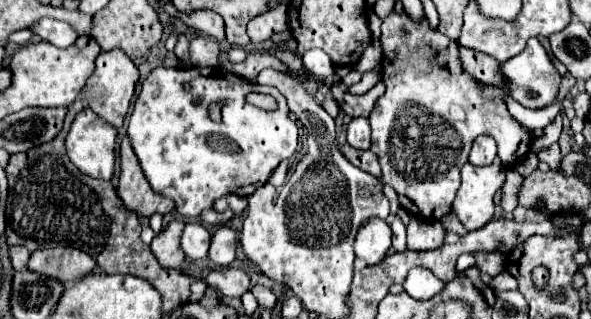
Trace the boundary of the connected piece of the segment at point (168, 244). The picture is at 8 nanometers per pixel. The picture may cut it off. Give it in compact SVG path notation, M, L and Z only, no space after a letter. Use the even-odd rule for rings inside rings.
M172 221L158 237L152 239L150 249L154 253L154 257L158 259L158 263L164 269L176 269L182 271L184 269L184 259L186 255L180 249L180 231L184 229L182 221Z

